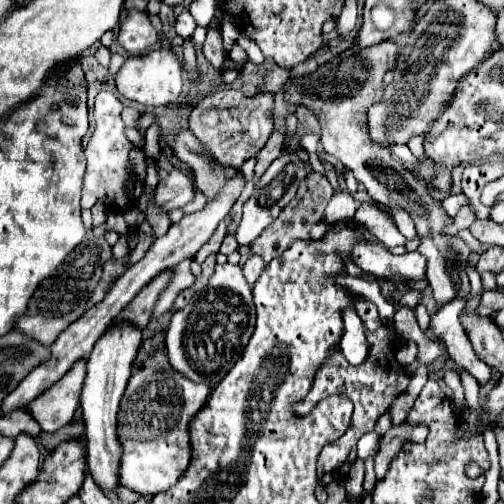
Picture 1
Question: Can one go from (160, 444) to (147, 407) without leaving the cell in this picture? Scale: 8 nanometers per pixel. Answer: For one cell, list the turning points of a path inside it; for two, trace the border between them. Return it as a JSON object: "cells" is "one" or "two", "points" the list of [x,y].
{"cells":"one","points":[[162,419]]}

